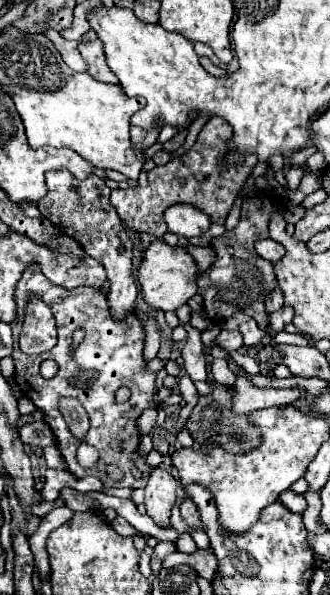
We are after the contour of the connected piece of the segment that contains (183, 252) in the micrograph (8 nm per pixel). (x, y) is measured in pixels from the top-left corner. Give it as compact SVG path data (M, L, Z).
M153 241L145 249L145 259L141 261L137 279L141 283L143 299L147 301L149 307L161 311L175 311L197 293L197 275L199 267L195 259L187 253L187 249L171 247L165 241Z

